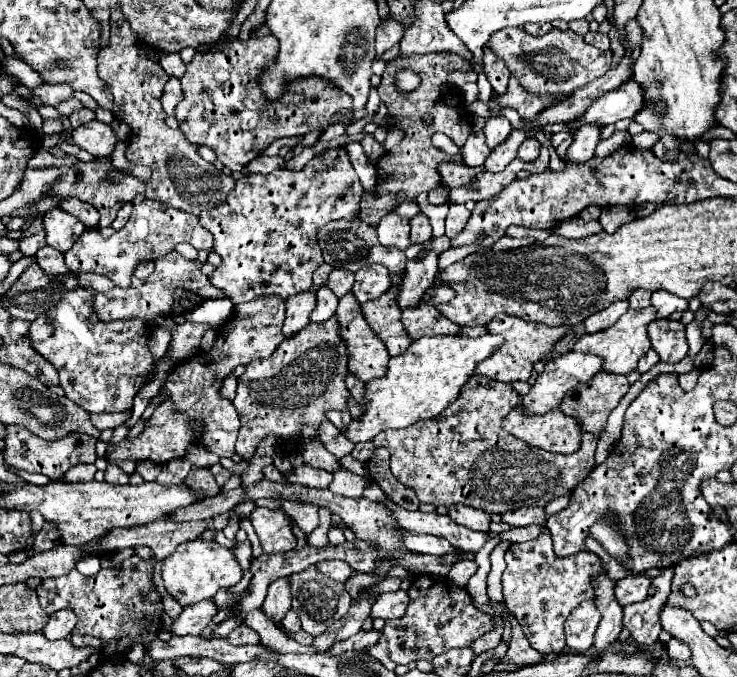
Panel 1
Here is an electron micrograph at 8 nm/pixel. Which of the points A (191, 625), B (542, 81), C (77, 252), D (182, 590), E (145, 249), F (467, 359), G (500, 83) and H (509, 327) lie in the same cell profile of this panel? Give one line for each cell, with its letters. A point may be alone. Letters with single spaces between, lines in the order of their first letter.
A
B
C E
D
F
G
H

